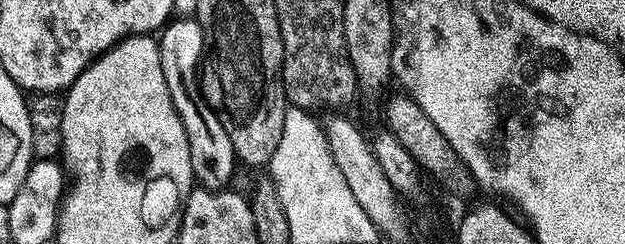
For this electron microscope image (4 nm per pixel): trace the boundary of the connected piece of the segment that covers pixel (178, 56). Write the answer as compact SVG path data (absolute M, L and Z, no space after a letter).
M196 18L177 19L165 24L159 32L159 61L163 61L163 77L167 80L167 90L171 92L171 101L175 101L175 109L179 113L179 121L183 121L183 129L187 129L187 145L191 149L191 169L193 178L198 184L210 189L225 189L230 186L229 178L233 175L233 166L238 166L237 154L233 152L231 137L227 137L227 129L219 121L219 117L209 108L207 101L201 96L199 68L205 54L205 31Z

